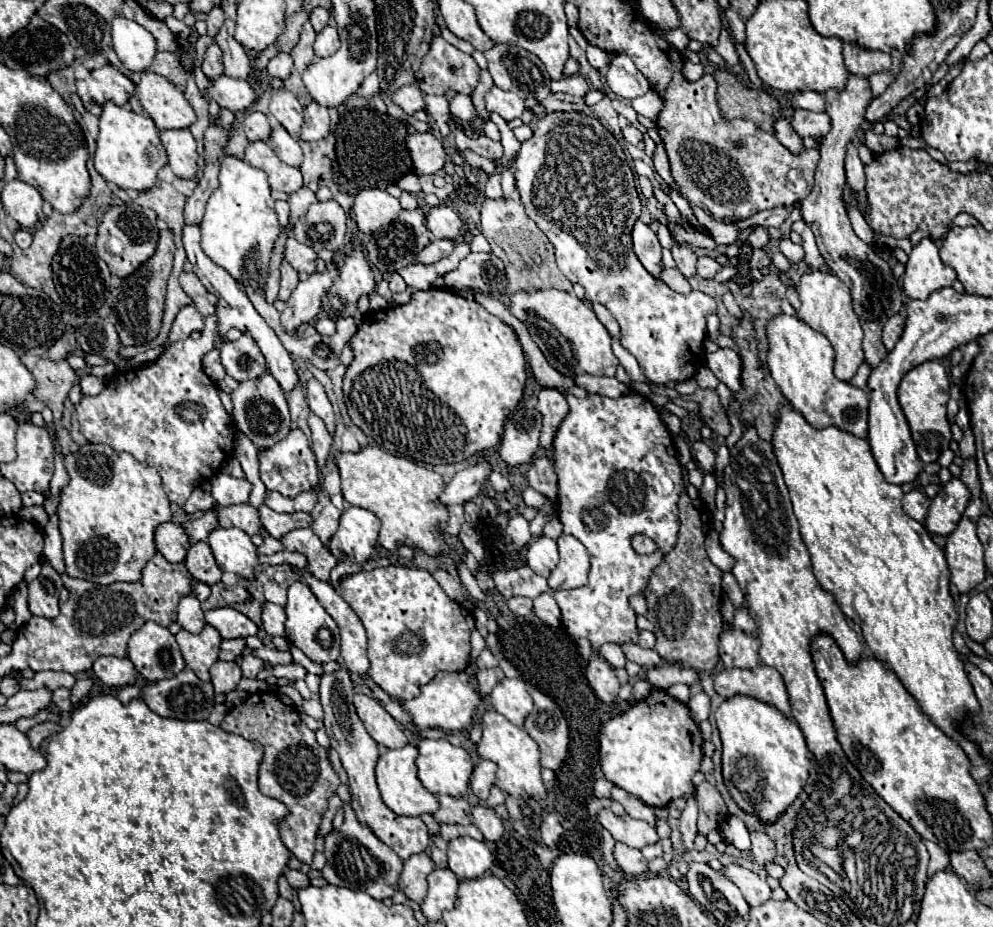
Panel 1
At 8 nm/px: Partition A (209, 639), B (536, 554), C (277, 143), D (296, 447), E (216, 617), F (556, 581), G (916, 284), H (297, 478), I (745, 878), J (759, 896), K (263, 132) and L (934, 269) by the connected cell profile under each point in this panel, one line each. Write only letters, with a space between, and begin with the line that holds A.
A
B
C
D H
E
F
G L
I J
K

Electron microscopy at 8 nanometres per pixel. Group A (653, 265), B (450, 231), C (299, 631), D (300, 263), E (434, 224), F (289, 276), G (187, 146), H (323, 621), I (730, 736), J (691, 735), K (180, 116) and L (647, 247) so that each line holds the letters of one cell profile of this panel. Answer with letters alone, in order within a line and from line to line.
A L
B E
C H
D
F
G
I
J
K

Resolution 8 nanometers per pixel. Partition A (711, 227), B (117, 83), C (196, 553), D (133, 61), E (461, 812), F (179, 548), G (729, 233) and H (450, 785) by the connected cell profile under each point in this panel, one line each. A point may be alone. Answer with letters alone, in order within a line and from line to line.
A G
B
C
D
E
F
H

